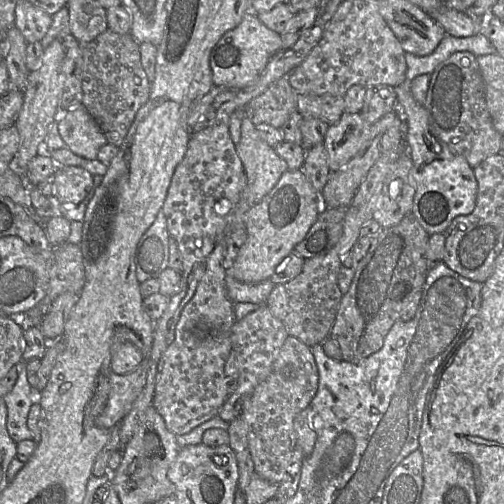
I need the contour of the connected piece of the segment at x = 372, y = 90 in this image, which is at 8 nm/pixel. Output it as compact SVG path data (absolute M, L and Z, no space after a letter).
M388 85L369 87L366 90L360 115L365 122L373 125L385 114L395 110L395 105L396 94L394 87Z

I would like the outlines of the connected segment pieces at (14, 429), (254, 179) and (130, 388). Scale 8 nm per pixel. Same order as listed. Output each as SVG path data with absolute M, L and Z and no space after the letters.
M20 361L17 381L12 390L2 397L7 407L7 430L15 443L34 438L27 419L36 396L27 378L27 362Z
M244 116L241 139L236 145L236 151L247 178L248 203L250 206L257 205L288 170L288 165L274 148L262 139L253 122Z
M143 358L141 364L131 373L111 373L108 399L95 421L97 426L113 429L120 424L146 385L148 370L149 361Z

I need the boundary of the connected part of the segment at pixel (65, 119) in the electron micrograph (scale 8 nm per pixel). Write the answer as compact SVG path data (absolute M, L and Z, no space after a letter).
M82 104L61 113L56 126L65 146L88 160L95 160L100 148L108 143L101 128Z

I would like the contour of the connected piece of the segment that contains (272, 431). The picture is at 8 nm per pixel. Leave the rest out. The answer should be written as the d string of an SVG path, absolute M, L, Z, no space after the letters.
M289 336L277 353L270 374L245 398L240 418L246 424L246 435L255 473L262 479L279 485L283 480L296 447L296 416L307 408L318 390L318 368L310 347Z

